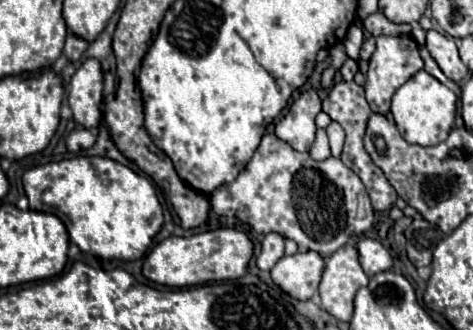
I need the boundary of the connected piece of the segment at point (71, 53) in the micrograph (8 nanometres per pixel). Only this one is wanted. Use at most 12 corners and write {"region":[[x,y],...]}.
{"region":[[69,33],[65,39],[65,57],[69,61],[85,53],[87,43],[83,37]]}

